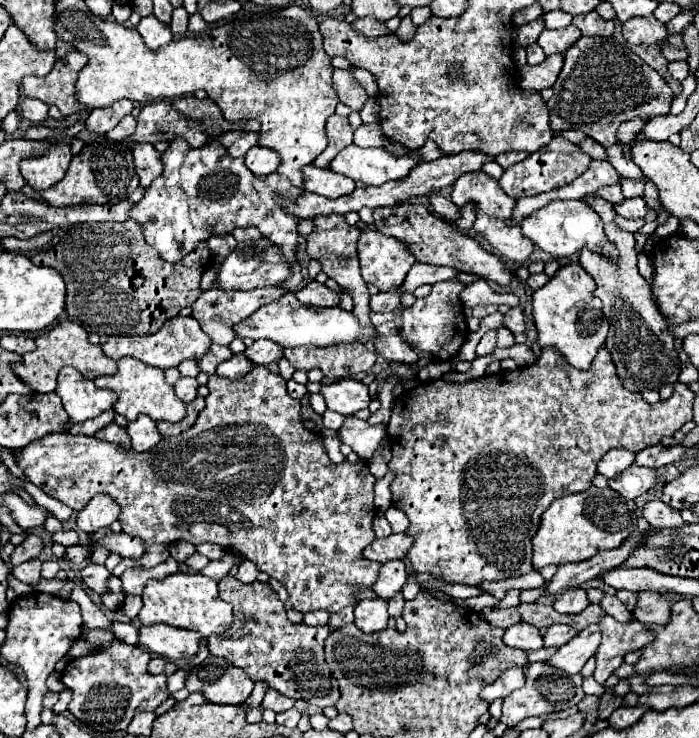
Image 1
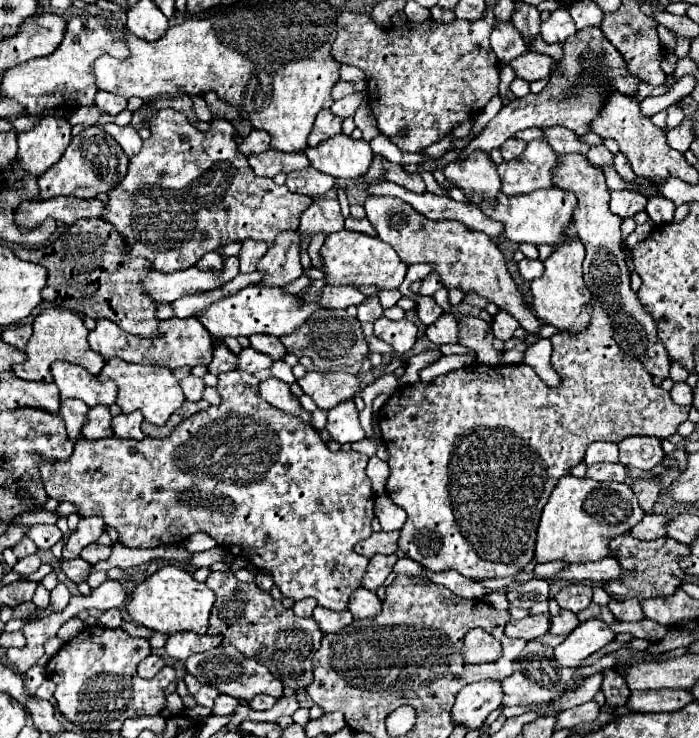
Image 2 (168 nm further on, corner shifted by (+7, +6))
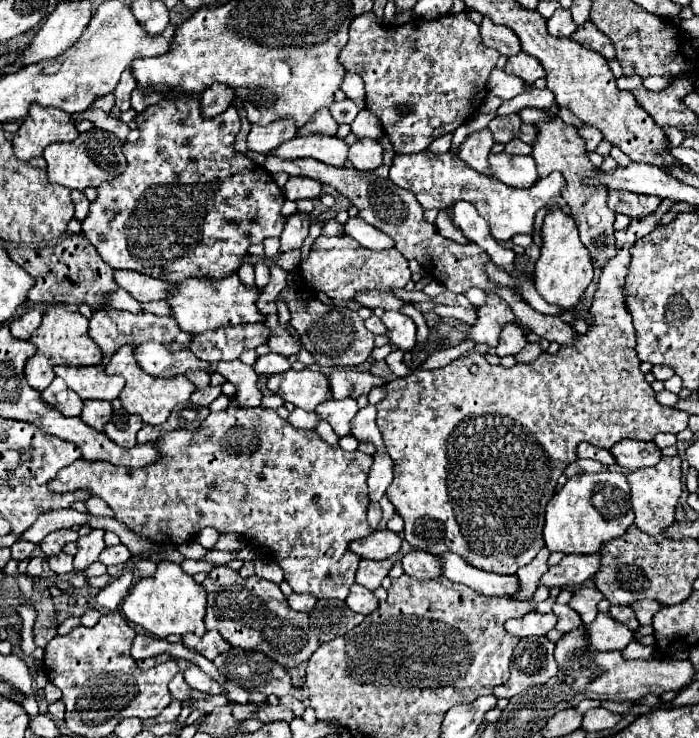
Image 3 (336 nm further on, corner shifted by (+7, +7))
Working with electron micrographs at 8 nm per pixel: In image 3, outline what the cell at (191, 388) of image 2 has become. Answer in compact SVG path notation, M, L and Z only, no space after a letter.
M207 387L207 389L197 389L193 395L191 395L191 401L195 405L211 405L211 401L215 401L217 397L221 395L221 387Z

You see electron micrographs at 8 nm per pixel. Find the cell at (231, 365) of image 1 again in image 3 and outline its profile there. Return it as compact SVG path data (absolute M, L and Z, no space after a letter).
M269 353L257 359L257 363L253 365L257 375L273 375L273 373L283 373L287 369L291 369L291 363L287 361L287 357L277 355L277 353Z

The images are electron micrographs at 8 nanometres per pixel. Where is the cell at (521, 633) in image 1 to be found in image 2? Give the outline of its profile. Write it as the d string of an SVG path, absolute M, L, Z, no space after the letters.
M545 614L539 616L527 616L523 620L509 620L505 626L505 634L509 638L521 638L521 640L535 640L543 636L549 630L549 618Z

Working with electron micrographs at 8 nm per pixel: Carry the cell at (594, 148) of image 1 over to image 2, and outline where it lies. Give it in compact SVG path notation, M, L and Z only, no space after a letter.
M553 126L549 130L545 128L545 142L549 142L557 154L577 152L577 154L585 156L589 152L589 146L585 142L581 142L575 132L571 132L569 128L561 128L561 126L559 128Z

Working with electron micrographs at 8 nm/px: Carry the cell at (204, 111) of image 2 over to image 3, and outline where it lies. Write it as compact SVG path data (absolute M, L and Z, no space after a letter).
M213 85L209 89L203 91L203 99L201 99L201 107L203 107L203 115L205 117L215 117L219 113L223 113L235 99L235 91L227 85Z

